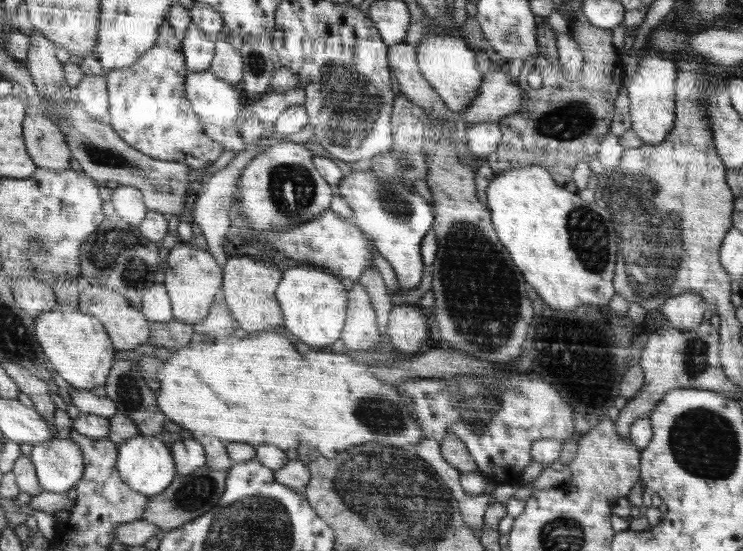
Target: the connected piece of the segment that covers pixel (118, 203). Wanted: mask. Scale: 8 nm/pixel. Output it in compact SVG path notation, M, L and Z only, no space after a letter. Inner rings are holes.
M119 184L119 187L113 190L112 201L115 205L116 218L126 219L135 225L140 226L151 211L142 190L134 186Z

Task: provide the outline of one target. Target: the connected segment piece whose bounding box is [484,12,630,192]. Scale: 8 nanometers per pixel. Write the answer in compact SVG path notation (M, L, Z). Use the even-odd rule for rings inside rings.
M580 12L569 20L569 34L578 43L583 54L584 64L578 79L566 80L564 76L564 70L558 60L560 54L556 46L556 31L547 24L538 28L538 45L540 44L542 50L539 50L536 57L524 60L523 69L516 79L525 96L524 105L518 112L505 116L498 122L502 131L501 142L498 143L497 150L486 156L484 161L494 173L532 165L543 166L559 185L574 192L578 190L573 180L573 171L576 170L577 164L594 160L604 136L614 132L618 100L622 100L622 92L626 92L626 76L630 76L630 72L628 63L623 59L623 48L614 47L614 31L611 29L598 28ZM529 73L543 75L544 84L539 90L533 90L528 86Z

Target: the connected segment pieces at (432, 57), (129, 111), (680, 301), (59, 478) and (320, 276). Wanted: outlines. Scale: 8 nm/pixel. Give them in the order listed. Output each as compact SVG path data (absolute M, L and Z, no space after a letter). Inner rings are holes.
M449 34L427 35L416 48L416 64L422 76L431 84L433 90L446 106L458 115L476 100L483 76L478 71L476 53L462 37Z
M165 21L150 52L131 67L114 69L108 74L110 122L118 134L140 152L158 160L203 169L222 154L224 146L210 137L202 127L201 117L186 94L187 75L184 46L177 39L173 26Z
M686 292L666 300L658 309L674 329L689 331L700 325L706 304L698 293Z
M67 436L35 445L31 453L44 491L76 489L86 474L86 456L80 444Z
M296 266L286 270L286 280L282 280L282 288L277 288L278 299L282 300L282 308L286 308L286 328L298 336L304 344L322 348L324 344L332 344L344 331L344 320L348 319L346 308L349 308L348 292L340 278L334 278L330 272L320 272L308 266Z

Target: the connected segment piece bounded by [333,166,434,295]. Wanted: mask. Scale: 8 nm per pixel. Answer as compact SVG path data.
M357 167L350 176L342 179L333 187L344 202L352 208L353 223L358 225L376 244L380 256L388 260L394 268L400 290L388 291L389 294L405 295L415 290L422 281L424 264L420 256L422 239L433 227L432 205L417 193L413 185L408 185L402 177L389 177L382 171L368 167Z

